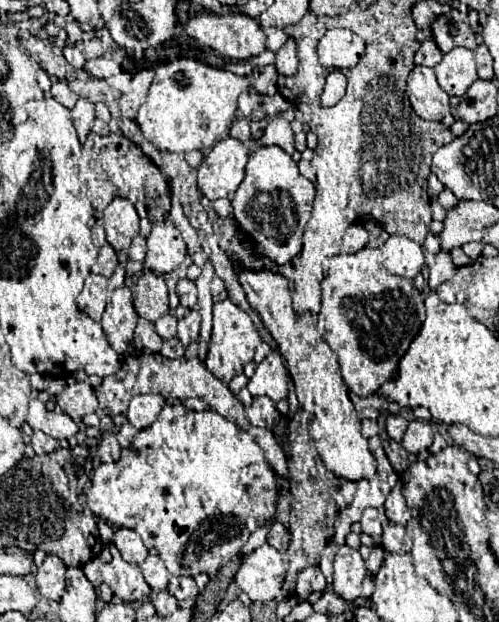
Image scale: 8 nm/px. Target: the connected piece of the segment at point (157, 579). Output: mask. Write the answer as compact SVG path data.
M154 552L148 554L148 558L140 564L142 568L142 574L144 574L144 580L148 582L148 586L152 590L164 590L168 586L168 580L170 580L170 574L162 562L162 558Z

